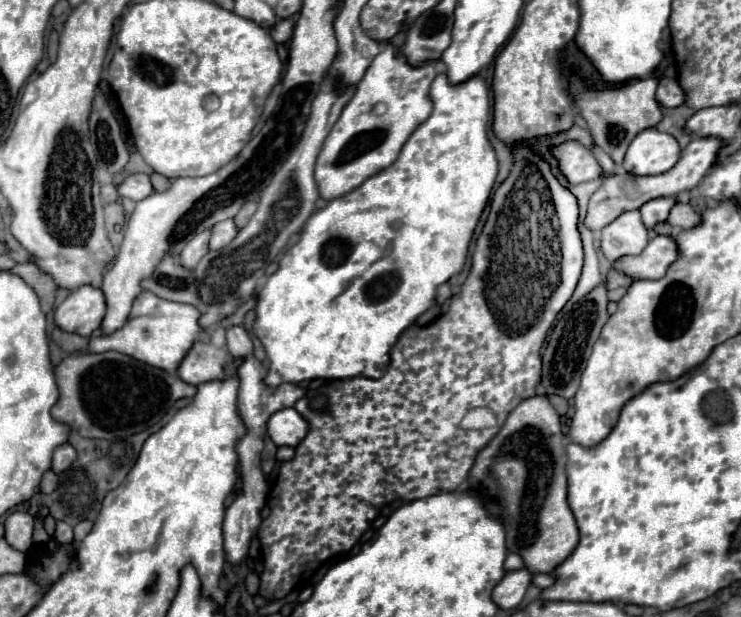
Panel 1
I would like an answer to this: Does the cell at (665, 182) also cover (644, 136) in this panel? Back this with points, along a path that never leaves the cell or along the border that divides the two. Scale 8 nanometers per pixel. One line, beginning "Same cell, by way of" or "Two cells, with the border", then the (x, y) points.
Two cells, with the border (622, 170), (639, 176), (660, 175), (660, 173), (665, 173), (666, 171), (672, 169), (674, 165), (676, 165), (676, 163), (680, 160), (681, 150)

